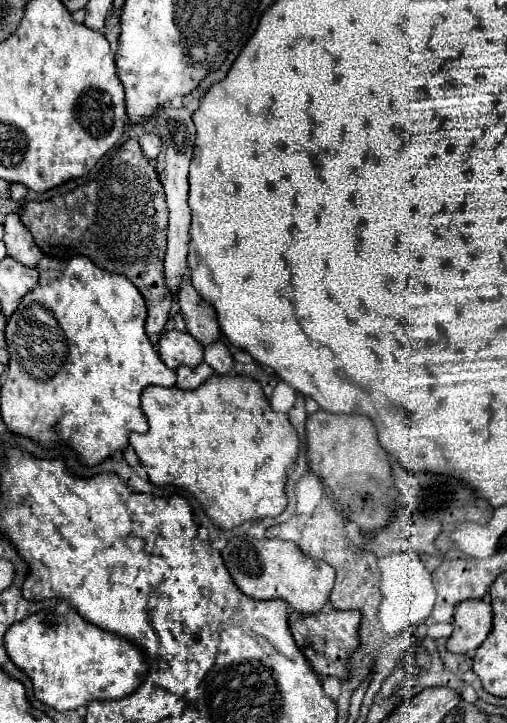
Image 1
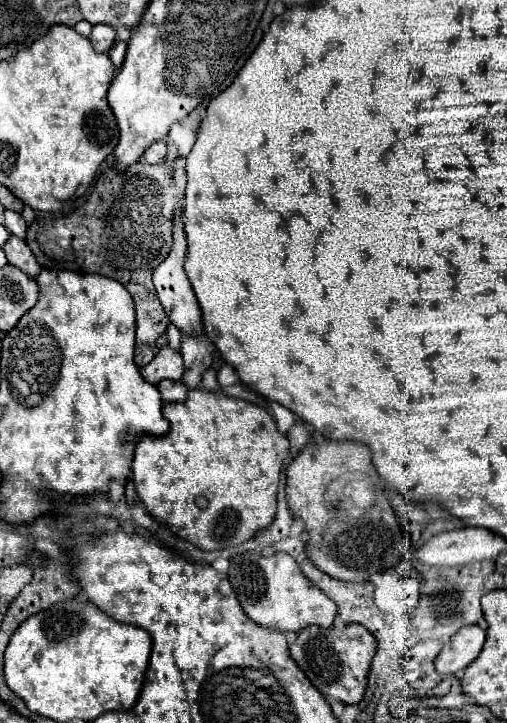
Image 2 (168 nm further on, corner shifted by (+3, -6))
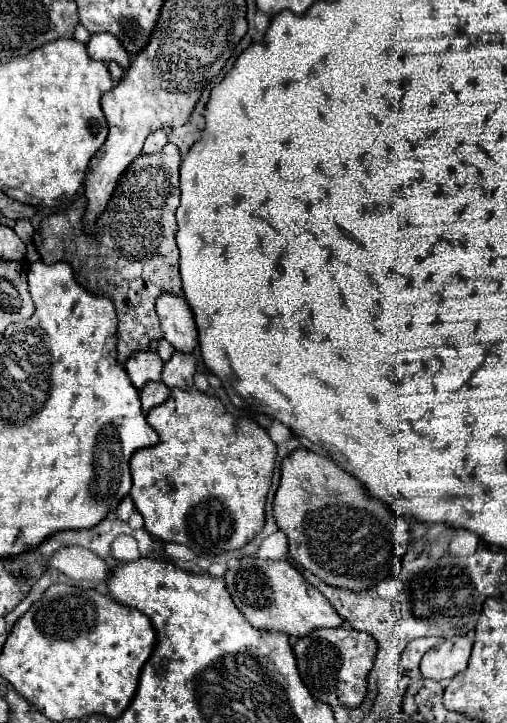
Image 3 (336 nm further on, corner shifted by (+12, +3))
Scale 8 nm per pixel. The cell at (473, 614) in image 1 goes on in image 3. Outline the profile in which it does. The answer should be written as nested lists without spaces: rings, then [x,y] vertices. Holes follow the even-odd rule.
[[[466,634],[466,636],[448,638],[444,640],[444,644],[428,650],[420,662],[422,676],[442,682],[464,672],[468,666],[472,644],[474,644],[474,636]]]

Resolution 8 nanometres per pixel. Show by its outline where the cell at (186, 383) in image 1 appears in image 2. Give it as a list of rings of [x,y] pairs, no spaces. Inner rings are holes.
[[[165,379],[165,381],[161,381],[157,387],[159,387],[161,397],[163,397],[165,403],[173,403],[173,401],[183,401],[183,399],[187,399],[189,387],[185,387],[185,383],[181,383],[181,381]]]

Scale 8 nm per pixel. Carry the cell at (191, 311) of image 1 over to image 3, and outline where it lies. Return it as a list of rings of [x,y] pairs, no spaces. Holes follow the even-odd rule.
[[[174,352],[174,356],[164,364],[162,370],[162,382],[170,388],[180,388],[180,390],[190,390],[194,388],[194,372],[196,372],[196,362],[192,354],[182,354]]]

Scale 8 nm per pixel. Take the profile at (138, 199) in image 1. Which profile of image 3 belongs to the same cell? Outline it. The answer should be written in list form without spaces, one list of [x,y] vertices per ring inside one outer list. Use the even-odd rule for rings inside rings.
[[[166,144],[162,152],[140,154],[120,176],[108,208],[100,214],[98,238],[82,230],[86,198],[78,198],[68,210],[42,220],[32,242],[42,262],[68,262],[74,278],[88,292],[112,300],[118,316],[118,362],[124,364],[130,354],[148,350],[152,340],[162,340],[160,320],[156,316],[156,298],[164,292],[180,294],[178,246],[176,246],[176,208],[180,204],[178,172],[182,156],[176,144]]]

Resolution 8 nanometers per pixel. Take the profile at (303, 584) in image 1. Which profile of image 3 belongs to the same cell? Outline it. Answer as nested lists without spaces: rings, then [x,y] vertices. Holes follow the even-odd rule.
[[[242,558],[238,566],[226,572],[226,588],[238,606],[238,610],[248,618],[254,628],[278,630],[294,638],[304,638],[318,628],[338,628],[344,618],[332,610],[332,604],[310,586],[302,574],[286,560],[266,562],[260,558]]]

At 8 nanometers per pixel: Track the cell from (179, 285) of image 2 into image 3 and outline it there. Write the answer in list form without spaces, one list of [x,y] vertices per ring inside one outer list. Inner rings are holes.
[[[164,292],[156,302],[156,312],[162,322],[164,338],[172,344],[174,350],[188,354],[198,346],[194,316],[182,296],[172,296]]]

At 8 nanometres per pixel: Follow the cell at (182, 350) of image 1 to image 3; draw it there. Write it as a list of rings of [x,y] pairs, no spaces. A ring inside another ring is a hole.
[[[136,352],[136,354],[132,354],[132,358],[128,358],[126,372],[128,372],[134,388],[142,390],[146,386],[146,382],[160,380],[162,366],[164,366],[164,362],[160,360],[160,356],[156,352]]]

